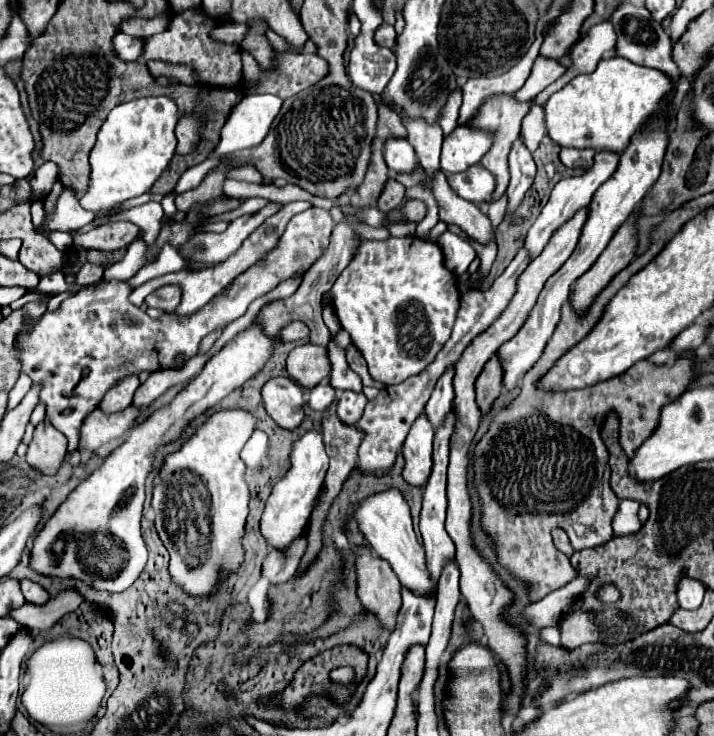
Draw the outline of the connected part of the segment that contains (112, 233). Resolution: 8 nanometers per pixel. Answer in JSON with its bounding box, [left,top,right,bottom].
[70,222,138,250]

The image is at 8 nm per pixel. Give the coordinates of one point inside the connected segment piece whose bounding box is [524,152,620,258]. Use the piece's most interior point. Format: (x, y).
(570, 194)

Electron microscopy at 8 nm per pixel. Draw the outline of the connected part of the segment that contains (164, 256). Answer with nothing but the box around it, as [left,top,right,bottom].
[126,246,190,286]

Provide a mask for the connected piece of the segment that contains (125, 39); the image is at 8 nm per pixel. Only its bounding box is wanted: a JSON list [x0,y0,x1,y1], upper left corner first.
[112,34,144,62]

